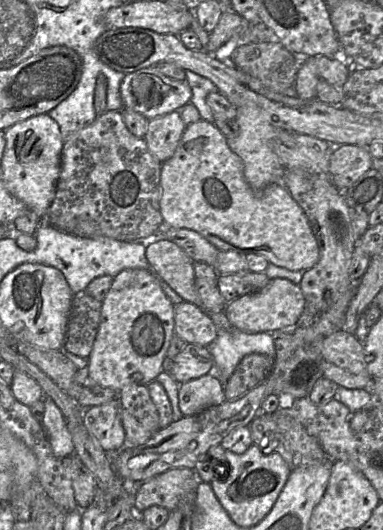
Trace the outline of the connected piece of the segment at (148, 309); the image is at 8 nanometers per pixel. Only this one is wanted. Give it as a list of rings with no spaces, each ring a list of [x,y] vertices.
[[[124,269],[113,277],[102,301],[98,332],[87,360],[87,374],[99,386],[117,392],[129,384],[147,386],[164,371],[163,362],[174,334],[174,304],[163,292],[160,279],[151,269]]]

